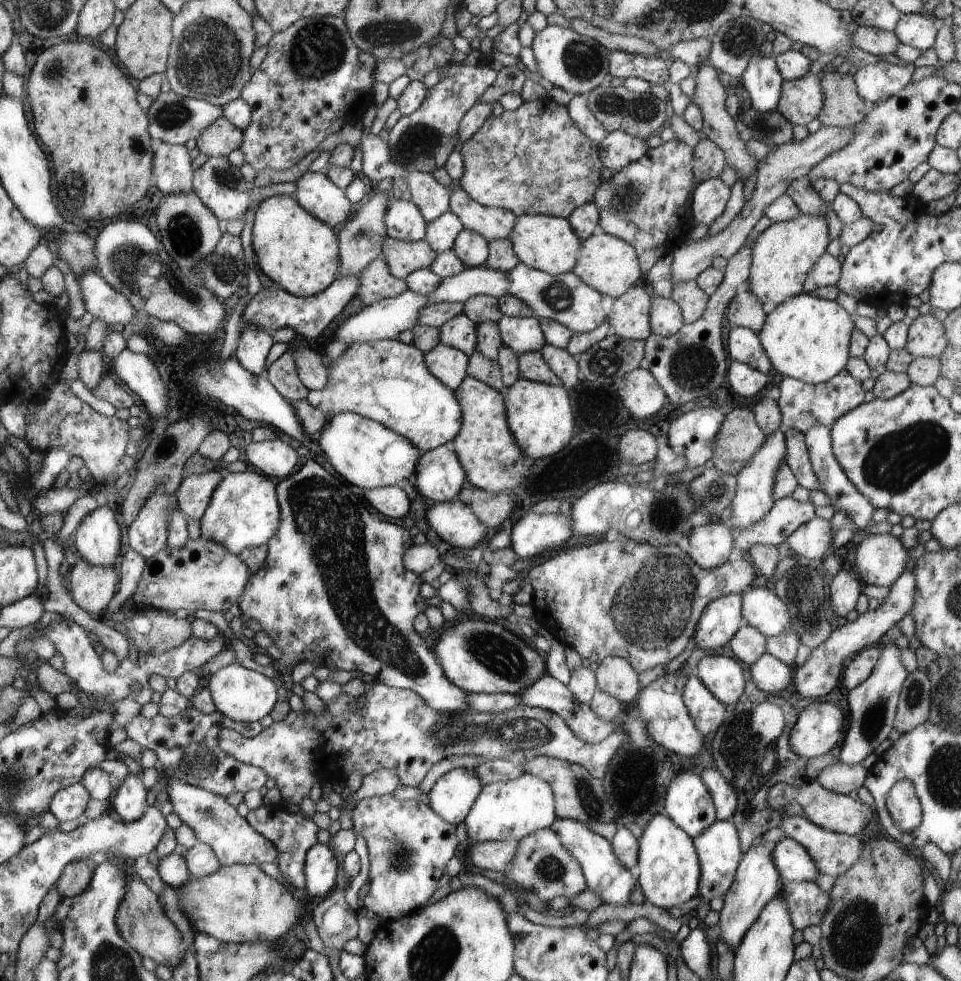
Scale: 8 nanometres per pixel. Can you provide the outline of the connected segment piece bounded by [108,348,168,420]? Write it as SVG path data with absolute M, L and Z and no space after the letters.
M126 348L114 360L110 360L108 366L111 373L140 398L150 417L167 420L166 388L148 355Z

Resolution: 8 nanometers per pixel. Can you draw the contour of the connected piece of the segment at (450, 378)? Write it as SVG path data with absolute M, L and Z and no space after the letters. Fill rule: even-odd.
M443 342L424 353L424 360L430 371L453 390L457 389L462 379L468 376L469 358L465 352L446 346Z

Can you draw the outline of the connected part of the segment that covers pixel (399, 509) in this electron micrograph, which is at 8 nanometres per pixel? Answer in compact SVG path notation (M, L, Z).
M386 485L368 489L366 492L368 504L371 504L377 513L390 518L389 520L404 518L410 512L410 501L402 485Z

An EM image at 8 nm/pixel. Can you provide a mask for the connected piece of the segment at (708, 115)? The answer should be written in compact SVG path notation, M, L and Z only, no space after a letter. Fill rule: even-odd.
M708 59L701 62L701 65L697 68L698 74L696 78L695 93L691 98L691 102L696 104L700 108L703 118L702 134L706 138L710 139L716 146L719 146L725 154L727 165L734 168L738 175L743 176L743 185L746 179L756 172L758 176L759 162L753 155L746 150L746 142L740 138L738 130L736 130L736 117L730 116L724 107L724 101L726 100L726 88L722 85L720 78L718 77L719 71L715 65L711 65Z

